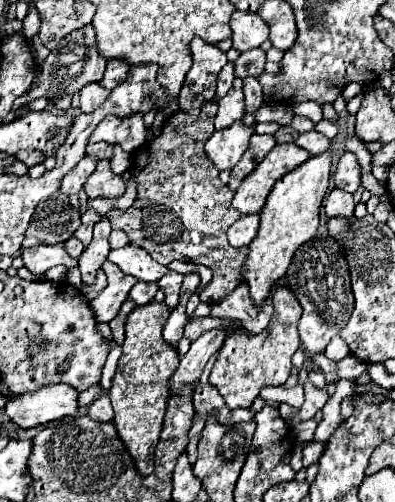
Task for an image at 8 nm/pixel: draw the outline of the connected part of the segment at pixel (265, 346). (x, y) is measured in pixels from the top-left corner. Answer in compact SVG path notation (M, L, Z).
M286 285L274 287L272 307L274 307L274 315L262 333L252 335L244 327L236 327L226 337L222 349L218 351L216 363L210 373L210 383L220 391L220 395L224 397L230 409L236 409L236 407L248 409L252 401L258 397L260 387L284 385L290 375L290 369L292 369L290 359L300 347L296 325L298 325L298 319L302 317L302 307L298 299L294 297L294 293L290 291L290 287Z

